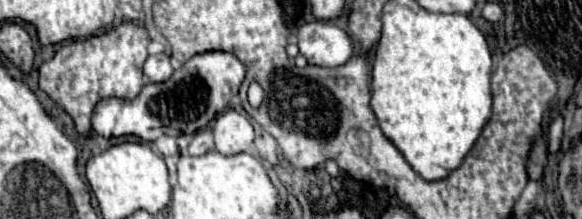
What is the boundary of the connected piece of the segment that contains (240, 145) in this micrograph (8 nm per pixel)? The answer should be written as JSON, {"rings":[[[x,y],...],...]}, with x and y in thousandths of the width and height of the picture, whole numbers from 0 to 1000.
{"rings":[[[393,498],[369,543],[366,616],[369,616],[369,680],[376,699],[404,708],[424,689],[424,671],[435,653],[438,598],[424,534]]]}

